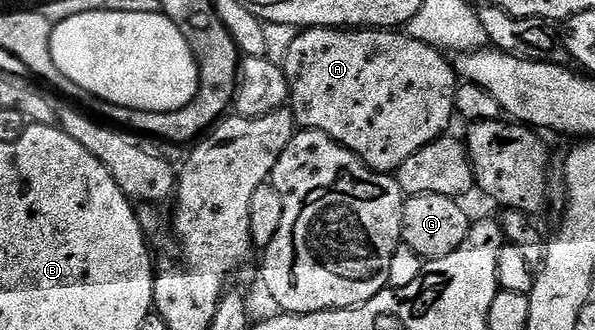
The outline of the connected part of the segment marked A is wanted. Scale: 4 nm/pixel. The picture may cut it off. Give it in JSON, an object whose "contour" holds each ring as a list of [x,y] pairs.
{"contour":[[[311,27],[298,31],[284,64],[285,77],[289,79],[289,104],[294,121],[302,129],[327,134],[335,142],[339,142],[344,148],[354,152],[373,171],[386,174],[396,173],[397,167],[403,162],[407,162],[407,158],[411,158],[411,154],[415,154],[415,150],[423,150],[423,146],[446,135],[450,131],[449,123],[455,120],[455,94],[459,77],[456,67],[448,58],[450,59],[442,49],[432,48],[427,42],[419,42],[401,30],[346,30],[344,28]]]}

